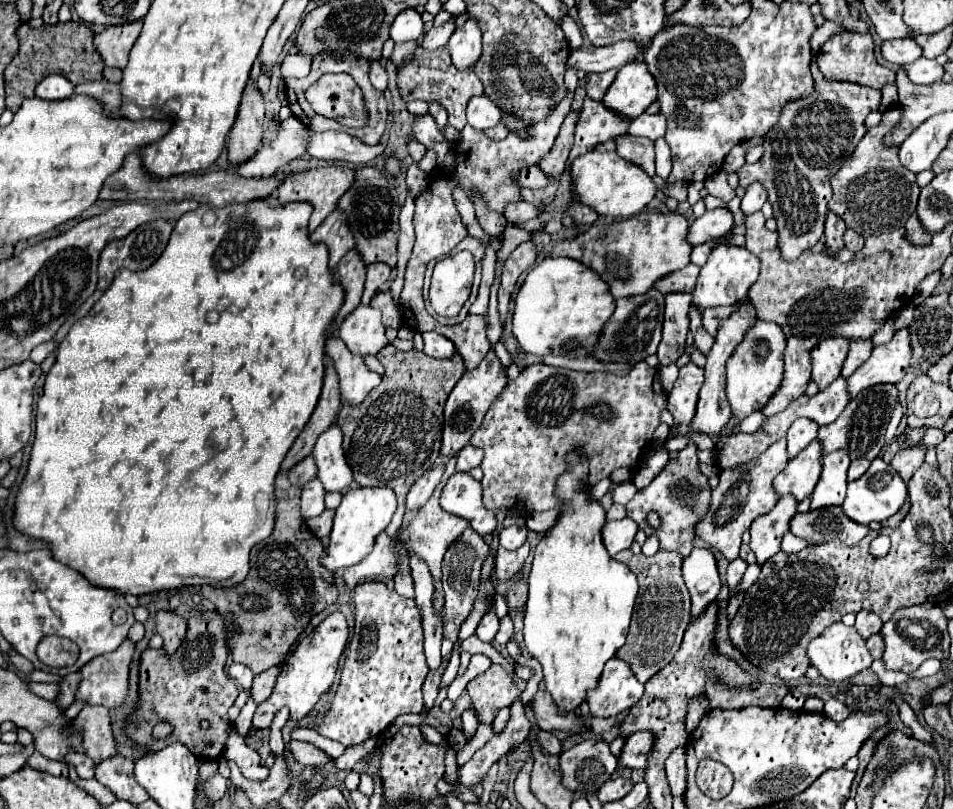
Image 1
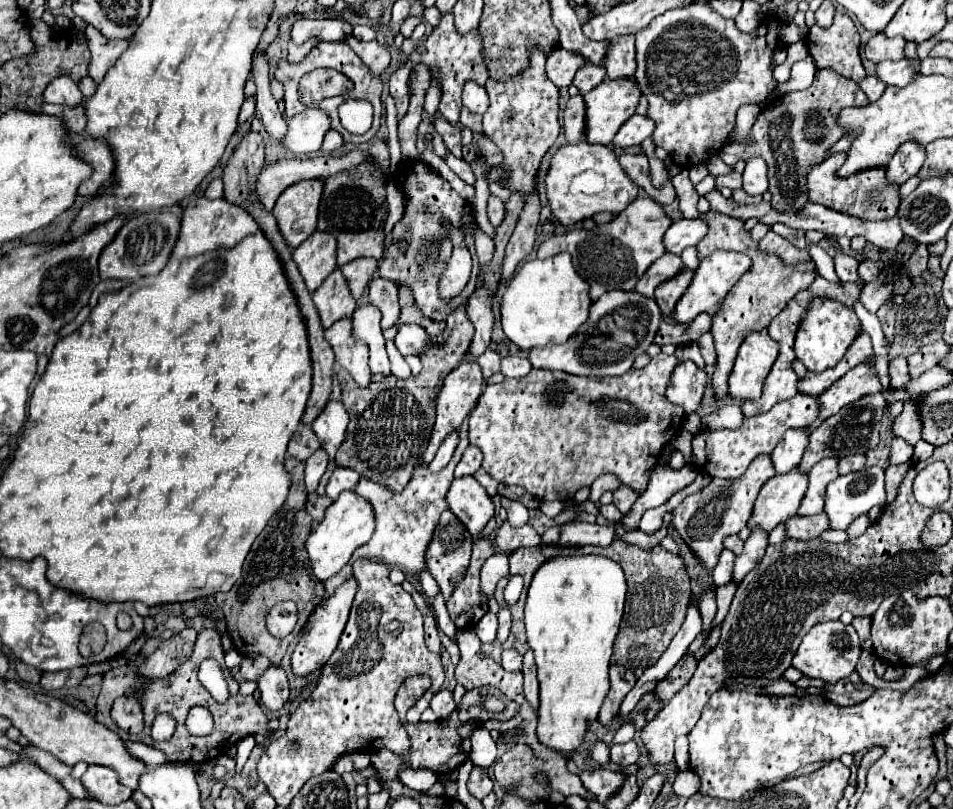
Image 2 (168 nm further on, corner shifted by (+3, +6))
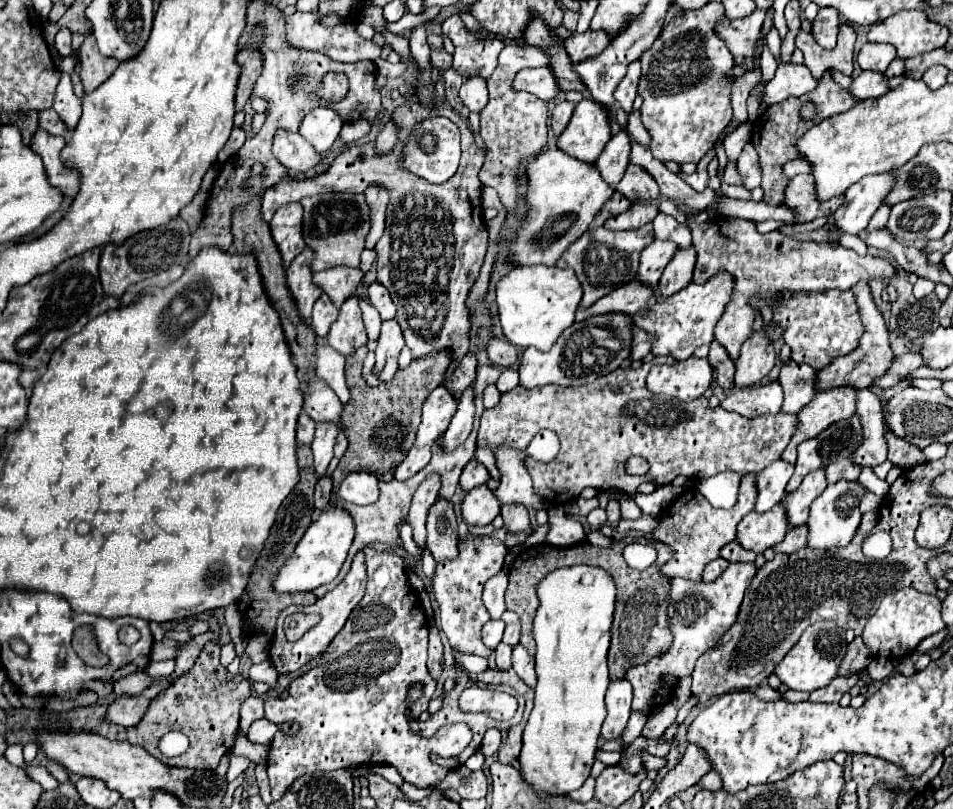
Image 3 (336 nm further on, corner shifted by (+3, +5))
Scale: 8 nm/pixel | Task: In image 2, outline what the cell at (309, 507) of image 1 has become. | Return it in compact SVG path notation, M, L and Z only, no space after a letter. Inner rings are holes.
M322 447L316 449L310 455L310 459L306 461L306 491L308 493L316 491L324 471L326 471L326 465L328 465L328 455L326 455L326 451Z

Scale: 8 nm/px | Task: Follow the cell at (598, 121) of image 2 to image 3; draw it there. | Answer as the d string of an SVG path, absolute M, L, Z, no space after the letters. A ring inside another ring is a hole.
M584 98L576 104L566 134L558 138L558 148L578 160L596 162L608 140L610 118L606 118L606 110L602 110L598 102Z

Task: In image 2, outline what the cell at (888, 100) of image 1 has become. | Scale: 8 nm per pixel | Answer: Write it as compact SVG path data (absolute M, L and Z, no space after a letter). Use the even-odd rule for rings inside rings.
M864 77L858 85L866 93L868 101L876 101L884 93L884 89L886 89L886 85L882 81L878 81L876 77Z

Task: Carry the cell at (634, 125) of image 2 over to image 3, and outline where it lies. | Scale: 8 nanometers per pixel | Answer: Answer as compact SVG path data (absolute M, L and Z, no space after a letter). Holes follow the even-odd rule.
M620 130L618 134L614 134L610 138L610 142L602 150L600 158L596 160L596 166L602 174L602 178L612 188L616 188L616 184L620 182L628 162L630 162L630 136L626 130Z

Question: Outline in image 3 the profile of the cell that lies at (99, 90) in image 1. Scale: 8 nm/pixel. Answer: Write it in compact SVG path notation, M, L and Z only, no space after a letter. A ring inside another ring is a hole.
M50 108L50 110L42 110L38 122L40 122L40 128L42 128L42 130L46 130L46 132L50 132L50 134L54 134L54 136L64 136L64 138L68 138L70 132L72 132L72 130L62 122L62 118L58 118L58 114L54 114L52 108Z

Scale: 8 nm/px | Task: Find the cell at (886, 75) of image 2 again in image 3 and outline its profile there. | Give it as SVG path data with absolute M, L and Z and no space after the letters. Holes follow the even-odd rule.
M864 70L856 80L854 84L850 86L850 92L860 98L860 100L868 100L868 98L878 98L882 94L886 94L890 88L888 88L888 82L890 78L878 72L872 72L872 70Z

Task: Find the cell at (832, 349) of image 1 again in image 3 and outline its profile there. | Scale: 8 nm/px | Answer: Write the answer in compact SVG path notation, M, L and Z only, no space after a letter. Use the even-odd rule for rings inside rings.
M826 290L810 294L786 294L774 320L784 328L784 342L792 348L792 360L810 364L816 370L830 366L834 358L852 352L862 336L862 322L856 300L850 290Z

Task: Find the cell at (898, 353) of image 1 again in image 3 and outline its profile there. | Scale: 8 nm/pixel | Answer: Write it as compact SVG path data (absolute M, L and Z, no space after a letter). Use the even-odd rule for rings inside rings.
M842 386L842 390L822 390L818 392L810 404L806 404L800 412L800 426L790 440L790 446L784 450L782 458L786 462L796 462L796 446L804 440L818 436L830 424L848 418L856 412L856 394L852 386Z

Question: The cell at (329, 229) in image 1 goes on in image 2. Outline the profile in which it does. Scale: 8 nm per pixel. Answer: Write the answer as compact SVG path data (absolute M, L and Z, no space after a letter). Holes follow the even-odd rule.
M312 233L300 247L294 249L292 257L304 277L306 289L314 293L322 281L336 269L334 261L334 237L330 233Z

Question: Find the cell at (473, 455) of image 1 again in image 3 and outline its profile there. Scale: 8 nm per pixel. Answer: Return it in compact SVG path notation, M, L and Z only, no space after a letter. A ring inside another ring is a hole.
M470 460L460 474L460 486L462 486L462 490L472 490L474 486L486 484L488 478L490 478L488 470L478 460Z

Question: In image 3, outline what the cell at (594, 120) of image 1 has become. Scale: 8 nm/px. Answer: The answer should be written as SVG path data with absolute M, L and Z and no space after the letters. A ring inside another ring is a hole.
M564 100L564 102L556 104L556 108L552 112L552 132L556 136L560 136L566 130L566 126L568 126L568 122L572 118L572 112L574 112L574 104L572 102Z

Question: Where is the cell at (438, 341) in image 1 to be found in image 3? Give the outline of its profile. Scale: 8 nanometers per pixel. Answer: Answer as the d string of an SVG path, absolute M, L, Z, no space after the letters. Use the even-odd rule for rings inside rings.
M388 320L382 322L382 334L378 340L378 348L376 348L376 364L374 364L374 378L378 378L378 372L384 368L386 360L392 356L398 356L400 350L404 348L404 334L402 328L398 326L398 320Z

